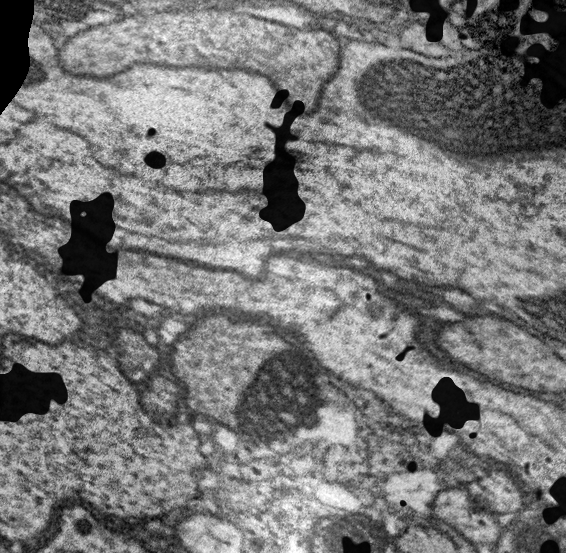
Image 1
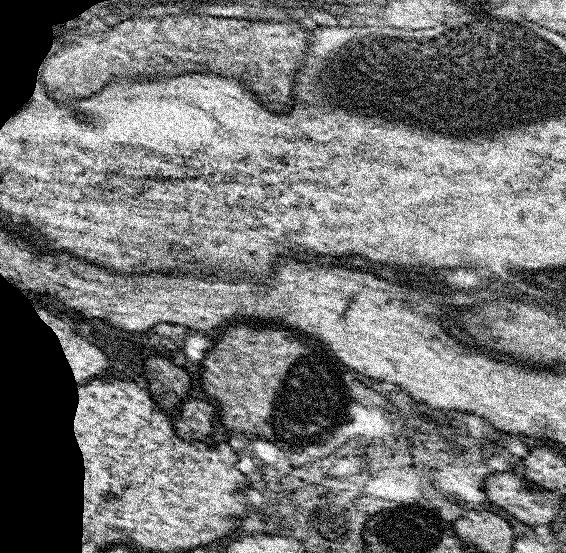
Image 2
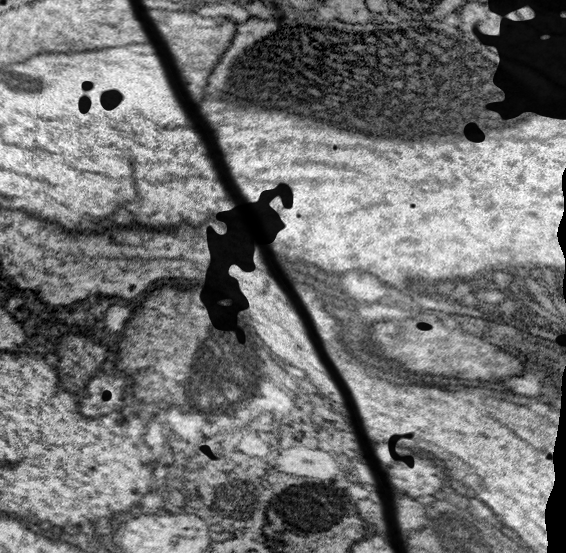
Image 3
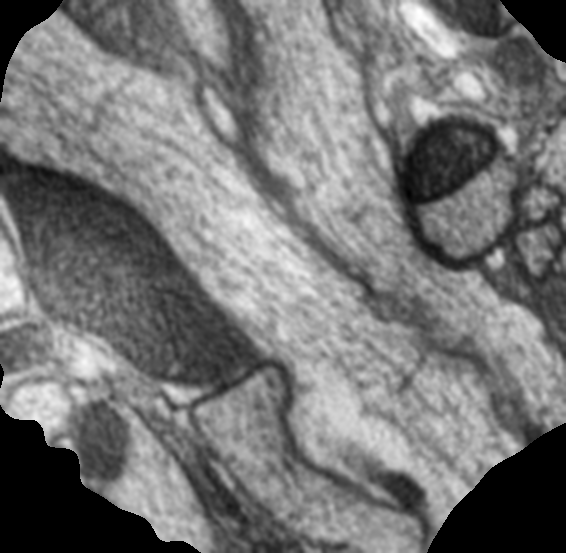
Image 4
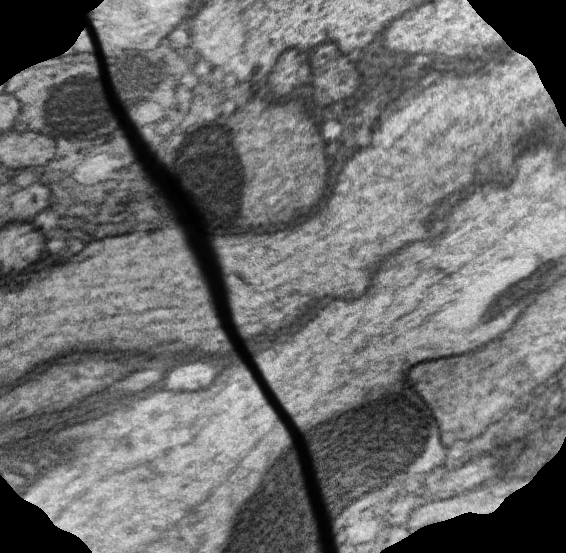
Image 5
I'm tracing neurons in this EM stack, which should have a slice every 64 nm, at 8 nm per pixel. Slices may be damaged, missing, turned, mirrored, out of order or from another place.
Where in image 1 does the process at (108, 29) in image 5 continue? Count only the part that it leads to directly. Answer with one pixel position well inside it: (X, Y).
(214, 539)

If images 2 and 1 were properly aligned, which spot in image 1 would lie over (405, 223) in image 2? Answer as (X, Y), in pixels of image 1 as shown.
(411, 232)

